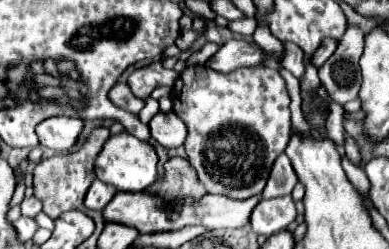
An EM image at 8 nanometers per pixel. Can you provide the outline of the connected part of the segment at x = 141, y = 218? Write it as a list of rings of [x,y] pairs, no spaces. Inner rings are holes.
[[[116,193],[116,197],[102,211],[106,221],[116,221],[124,225],[136,227],[140,233],[162,233],[162,231],[178,231],[186,225],[200,225],[206,229],[218,227],[244,227],[250,223],[250,213],[256,207],[260,197],[250,197],[246,201],[236,201],[226,195],[204,195],[202,199],[176,199],[174,203],[152,193]]]

